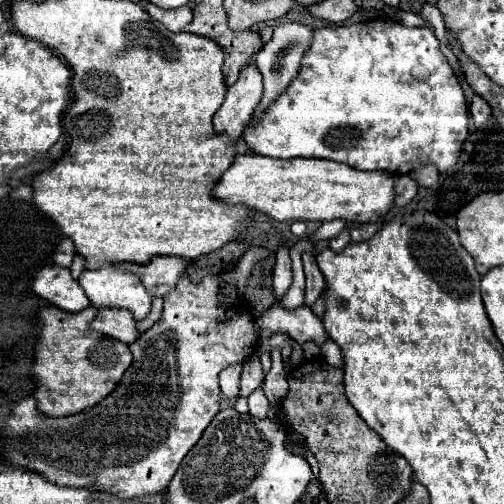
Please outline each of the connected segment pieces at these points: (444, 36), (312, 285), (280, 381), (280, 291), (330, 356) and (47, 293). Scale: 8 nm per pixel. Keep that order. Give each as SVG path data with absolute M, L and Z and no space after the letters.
M426 1L426 3L422 5L422 9L420 9L418 15L420 15L428 25L434 27L436 35L440 37L440 41L448 43L448 33L446 33L446 27L444 27L444 21L442 21L442 13L440 13L440 9L438 9L436 5L430 5L430 3Z
M302 253L302 261L304 261L304 273L306 273L306 303L314 305L314 301L318 301L326 289L324 287L326 279L318 269L318 263L312 253Z
M272 351L272 369L270 373L266 375L266 381L264 381L264 391L266 391L266 397L272 405L278 405L280 399L286 397L286 391L288 391L288 379L286 379L286 371L284 371L284 365L282 365L282 355L280 351Z
M280 243L276 249L276 267L274 267L274 293L280 299L292 283L292 265L290 265L290 249L286 243Z
M328 339L328 341L321 347L321 356L328 365L338 368L343 367L341 349L332 339Z
M48 265L34 275L32 289L36 295L48 299L52 305L60 309L68 309L72 313L82 311L90 305L80 283L72 277L70 269L60 265Z

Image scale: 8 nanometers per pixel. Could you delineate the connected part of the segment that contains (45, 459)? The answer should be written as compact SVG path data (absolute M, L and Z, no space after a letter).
M152 257L144 267L120 265L120 269L138 275L152 297L166 295L162 311L164 317L160 317L158 323L154 323L136 343L130 345L134 355L130 369L124 373L120 385L104 401L100 401L100 405L94 405L94 409L86 409L84 413L76 413L72 417L46 417L38 411L34 397L18 401L14 405L14 417L6 421L4 439L6 435L8 439L2 441L2 451L12 459L12 463L36 469L60 485L88 487L96 483L100 491L116 493L121 499L162 493L168 487L186 453L198 443L202 431L220 411L218 373L234 363L244 363L246 357L254 353L258 343L254 317L250 309L244 307L244 301L240 299L234 305L222 305L218 301L218 277L206 275L202 281L194 283L188 277L182 277L186 265L188 261L180 257Z

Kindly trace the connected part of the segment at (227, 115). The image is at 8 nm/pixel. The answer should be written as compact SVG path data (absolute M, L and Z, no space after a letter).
M246 65L234 85L228 87L226 101L214 115L214 129L238 139L262 97L264 79L256 65Z

